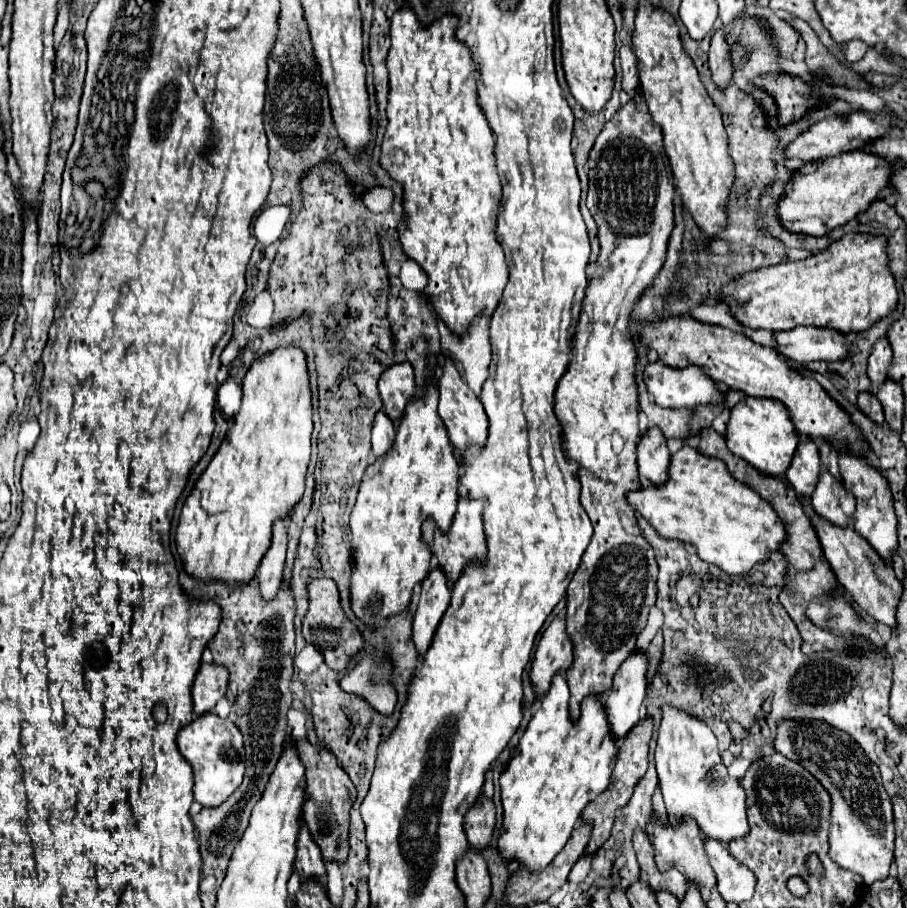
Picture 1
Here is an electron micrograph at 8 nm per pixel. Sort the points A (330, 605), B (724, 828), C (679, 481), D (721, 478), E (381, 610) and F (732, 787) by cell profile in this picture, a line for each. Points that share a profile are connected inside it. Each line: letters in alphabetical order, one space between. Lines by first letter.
A
B F
C D
E

